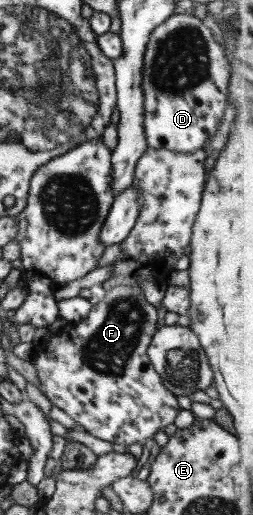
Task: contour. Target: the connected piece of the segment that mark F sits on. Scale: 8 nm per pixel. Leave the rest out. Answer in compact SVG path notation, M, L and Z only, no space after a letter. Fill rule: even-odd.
M115 286L105 291L104 297L98 301L79 323L71 325L71 332L59 333L46 337L35 344L30 359L35 368L39 383L37 389L55 407L59 407L81 429L89 434L121 445L153 442L157 431L173 423L175 416L181 410L175 396L163 387L161 378L155 373L147 357L146 351L151 336L155 333L157 313L143 297L138 287Z

